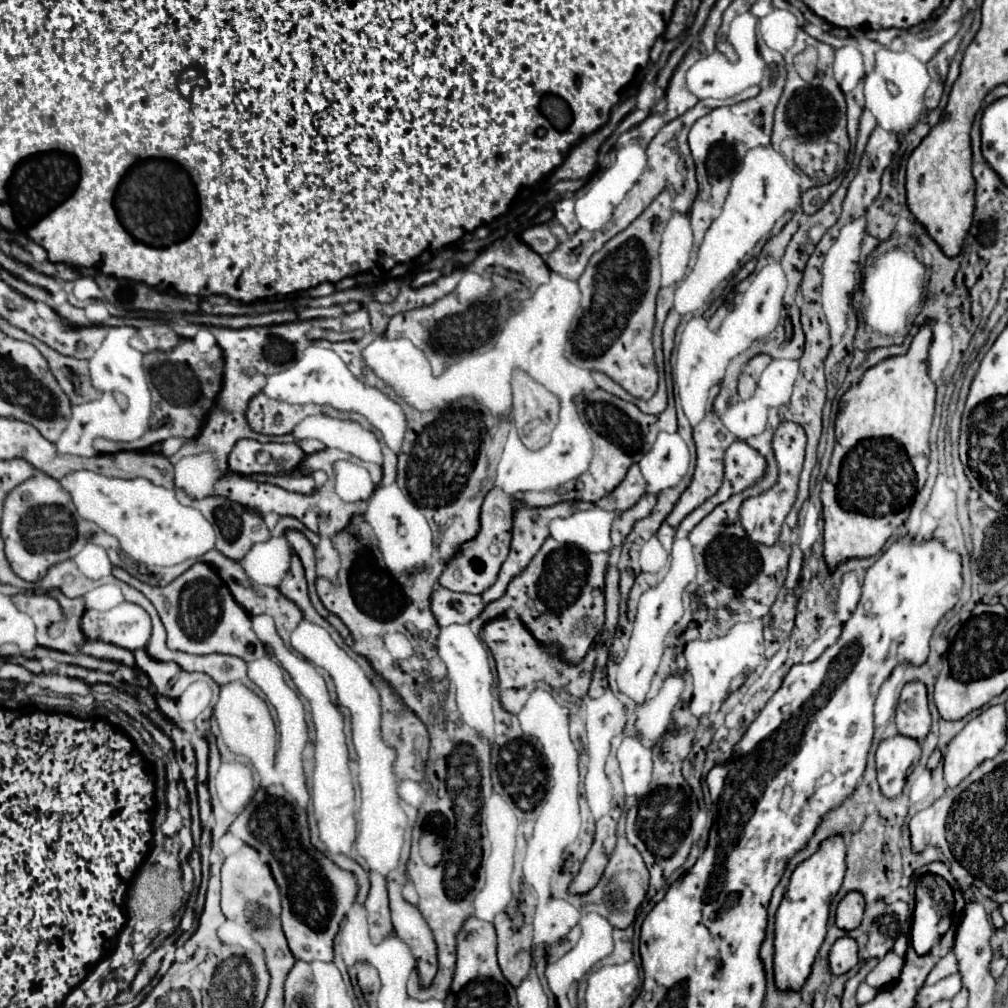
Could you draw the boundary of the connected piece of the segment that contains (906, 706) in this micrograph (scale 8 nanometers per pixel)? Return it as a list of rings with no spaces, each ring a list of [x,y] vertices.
[[[910,682],[904,686],[898,712],[896,712],[898,734],[922,742],[930,732],[930,712],[926,700],[926,686],[922,682]]]

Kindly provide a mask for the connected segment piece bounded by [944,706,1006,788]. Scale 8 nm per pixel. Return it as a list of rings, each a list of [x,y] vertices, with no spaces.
[[[990,706],[980,716],[972,718],[948,744],[944,754],[944,780],[948,788],[958,786],[984,760],[994,758],[1006,744],[1006,710],[1004,706]]]

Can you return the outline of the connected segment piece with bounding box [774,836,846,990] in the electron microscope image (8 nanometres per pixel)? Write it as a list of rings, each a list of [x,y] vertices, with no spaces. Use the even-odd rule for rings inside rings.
[[[842,836],[828,838],[818,852],[804,860],[792,874],[790,886],[776,912],[774,928],[774,982],[778,990],[800,990],[810,976],[810,966],[822,946],[828,930],[830,902],[842,886],[846,872],[846,846]]]

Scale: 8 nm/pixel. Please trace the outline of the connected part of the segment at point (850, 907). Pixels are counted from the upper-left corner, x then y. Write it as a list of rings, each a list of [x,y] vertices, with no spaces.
[[[850,892],[846,894],[836,910],[836,926],[840,930],[854,930],[860,926],[862,922],[862,914],[864,914],[864,898],[860,892]]]

